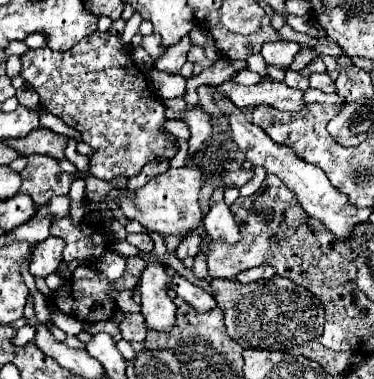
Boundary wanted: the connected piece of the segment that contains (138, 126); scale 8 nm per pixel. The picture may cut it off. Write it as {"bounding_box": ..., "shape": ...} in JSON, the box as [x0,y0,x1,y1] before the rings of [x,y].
{"bounding_box":[21,32,177,180],"shape":[[[93,32],[89,40],[83,40],[83,44],[75,44],[67,52],[53,52],[49,48],[43,48],[43,52],[27,52],[21,56],[23,70],[21,76],[25,82],[37,90],[41,104],[55,116],[59,116],[67,126],[81,132],[83,142],[87,142],[95,154],[91,156],[91,174],[101,180],[113,180],[117,176],[137,176],[141,168],[159,158],[173,158],[177,154],[177,146],[171,144],[171,140],[161,132],[165,122],[165,106],[163,102],[147,90],[147,78],[139,72],[139,68],[133,64],[131,54],[127,52],[127,46],[121,42],[121,38],[109,34],[109,32]]]}

